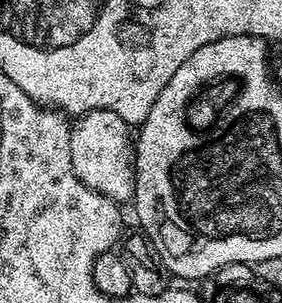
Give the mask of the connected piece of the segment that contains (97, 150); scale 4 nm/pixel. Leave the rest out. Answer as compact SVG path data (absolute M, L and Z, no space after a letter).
M93 110L90 114L80 115L72 123L69 139L71 164L75 168L75 176L79 176L81 183L88 190L94 190L95 193L110 198L112 202L128 203L135 192L137 167L135 142L131 137L131 128L124 120L110 110Z

